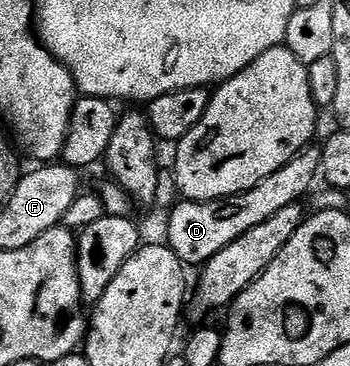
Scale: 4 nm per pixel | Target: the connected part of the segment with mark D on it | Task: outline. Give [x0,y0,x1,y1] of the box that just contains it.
[165,144,322,267]

